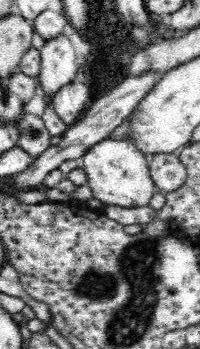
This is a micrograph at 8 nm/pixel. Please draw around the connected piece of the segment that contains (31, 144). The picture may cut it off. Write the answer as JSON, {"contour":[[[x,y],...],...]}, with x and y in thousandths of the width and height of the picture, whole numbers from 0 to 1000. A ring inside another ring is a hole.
{"contour":[[[120,321],[85,341],[105,372],[90,418],[180,453],[250,418],[255,390],[200,335]]]}

